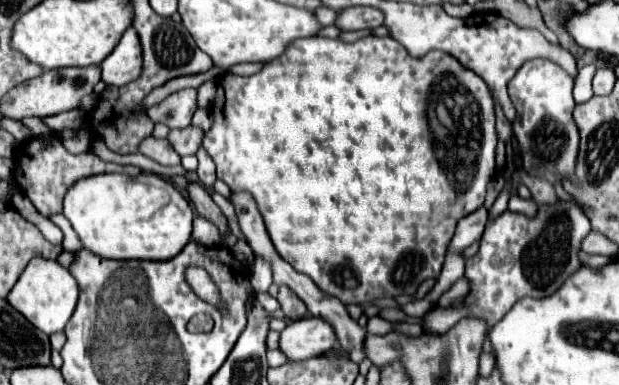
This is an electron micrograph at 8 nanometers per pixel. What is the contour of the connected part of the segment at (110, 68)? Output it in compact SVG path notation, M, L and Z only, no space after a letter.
M127 28L115 50L99 64L101 78L111 86L125 86L141 74L141 44L135 28Z

